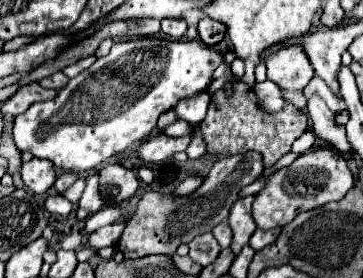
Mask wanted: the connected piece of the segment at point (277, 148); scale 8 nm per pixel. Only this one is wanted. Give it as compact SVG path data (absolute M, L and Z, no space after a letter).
M240 83L234 87L234 101L226 105L226 97L222 97L222 89L216 91L210 99L208 115L202 121L204 141L208 145L208 153L212 155L234 155L244 151L260 151L264 153L264 165L272 167L282 155L286 155L292 143L308 129L306 113L296 109L294 105L286 105L286 109L274 117L262 113L254 107L254 93L248 85Z

